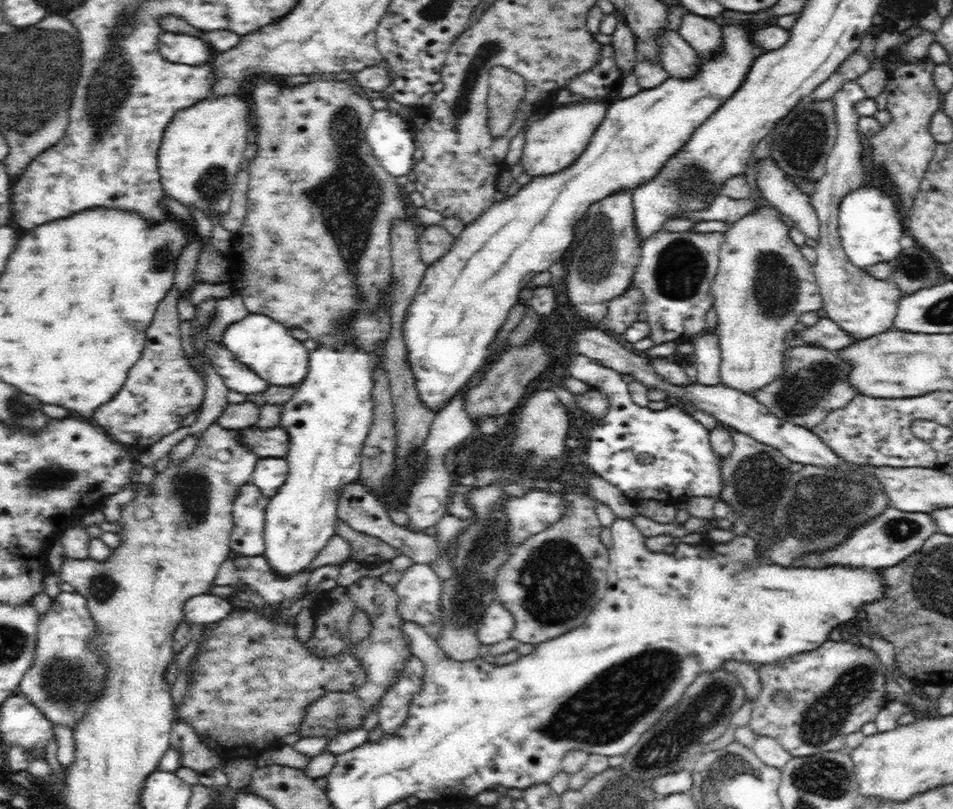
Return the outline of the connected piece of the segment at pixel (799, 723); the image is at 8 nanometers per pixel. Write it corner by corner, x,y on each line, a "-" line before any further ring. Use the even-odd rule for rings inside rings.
828,640
817,650
792,655
785,661
758,667
761,691
749,721
751,729
759,736
777,740
793,757
804,757
821,752
847,750
844,738
862,728
863,724
875,722
880,710
890,701
886,692
886,680
882,663
876,654
856,640
834,642
-
778,691
784,691
788,700
773,700

